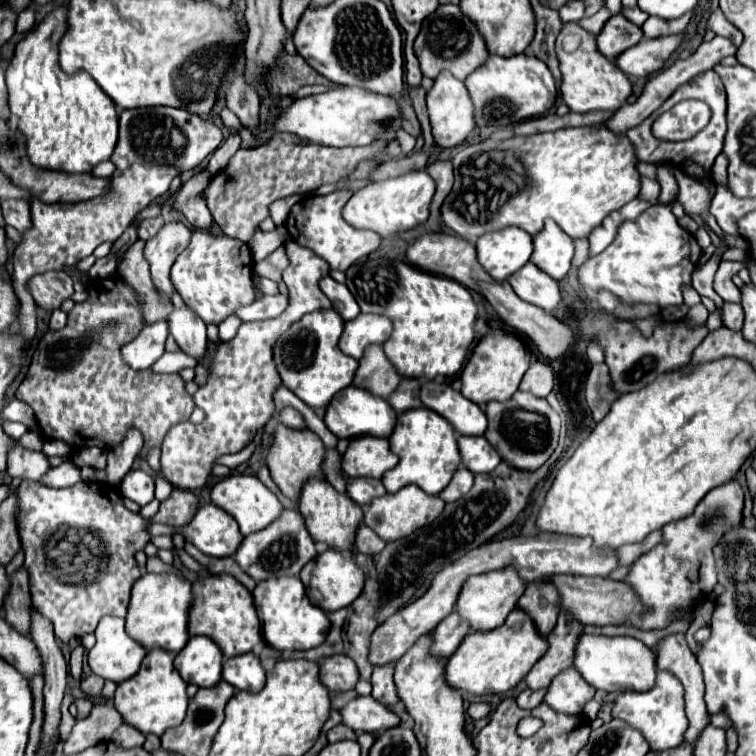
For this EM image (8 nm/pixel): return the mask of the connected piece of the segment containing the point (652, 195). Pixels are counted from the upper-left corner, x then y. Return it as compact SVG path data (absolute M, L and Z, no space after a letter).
M643 178L641 180L641 192L639 192L639 198L645 200L645 202L653 202L659 198L659 184L655 180L649 180L649 178Z

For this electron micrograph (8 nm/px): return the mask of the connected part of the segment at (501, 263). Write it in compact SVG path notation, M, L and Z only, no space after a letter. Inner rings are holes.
M503 228L487 232L477 240L479 264L495 280L507 280L515 270L525 266L531 258L531 236L521 228Z

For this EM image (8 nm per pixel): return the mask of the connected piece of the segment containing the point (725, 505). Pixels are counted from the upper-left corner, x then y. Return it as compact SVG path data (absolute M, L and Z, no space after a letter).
M731 480L723 486L713 488L695 508L695 512L677 522L669 522L663 528L663 544L655 550L643 554L631 568L625 578L627 584L633 586L635 594L643 598L651 612L641 616L631 616L631 624L643 630L667 628L673 622L673 614L681 606L695 604L695 600L703 598L703 590L713 590L717 584L715 562L711 548L715 542L729 530L729 526L741 524L743 516L743 490L737 480Z

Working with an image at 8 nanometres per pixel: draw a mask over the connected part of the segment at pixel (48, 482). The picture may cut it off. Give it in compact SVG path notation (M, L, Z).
M63 462L63 464L59 464L57 468L47 470L47 472L41 476L39 482L45 484L45 486L53 486L53 488L65 488L65 486L73 486L73 484L79 482L79 480L81 480L81 472L79 472L75 466Z

